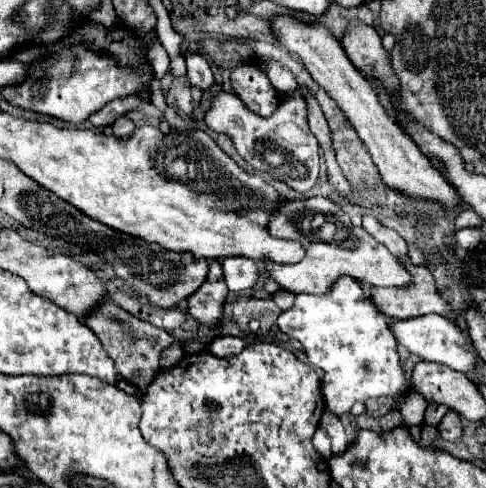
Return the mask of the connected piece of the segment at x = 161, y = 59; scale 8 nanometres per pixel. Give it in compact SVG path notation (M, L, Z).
M153 42L153 44L149 46L147 54L149 54L149 62L151 62L153 70L155 70L155 76L157 76L157 78L163 78L167 66L169 66L169 56L167 56L165 48L161 46L161 42Z

